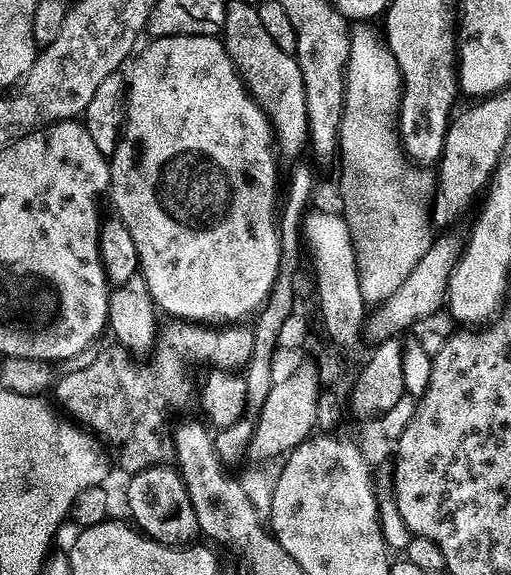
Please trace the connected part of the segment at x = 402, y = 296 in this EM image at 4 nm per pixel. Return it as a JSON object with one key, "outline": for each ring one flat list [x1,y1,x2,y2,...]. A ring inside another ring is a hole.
{"outline":[[439,235,433,239,427,253,412,268,404,282,369,315,369,318,374,321,374,332,383,334,385,339,391,339,398,334,396,333,398,330,412,325,414,320,420,320,434,313,438,305,441,307,447,295,449,276,452,275,461,249,461,241,457,241,452,236,440,237]]}

